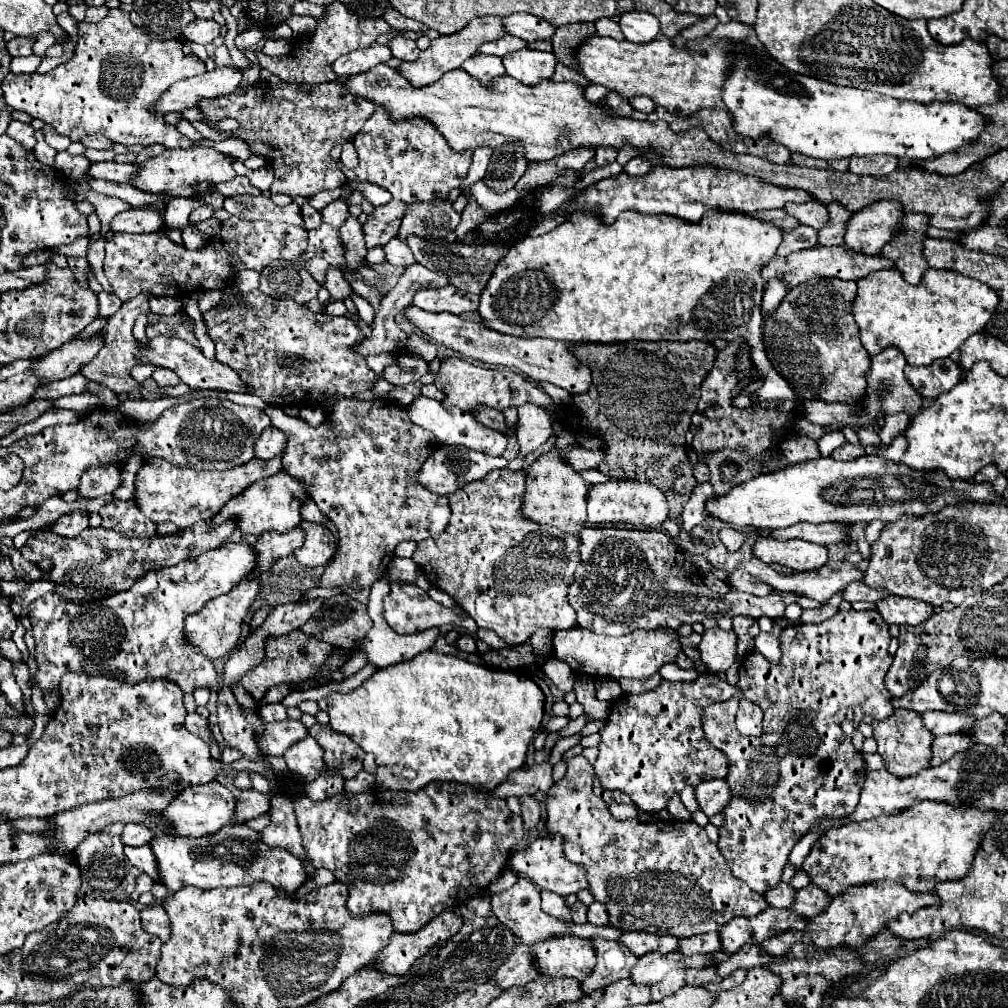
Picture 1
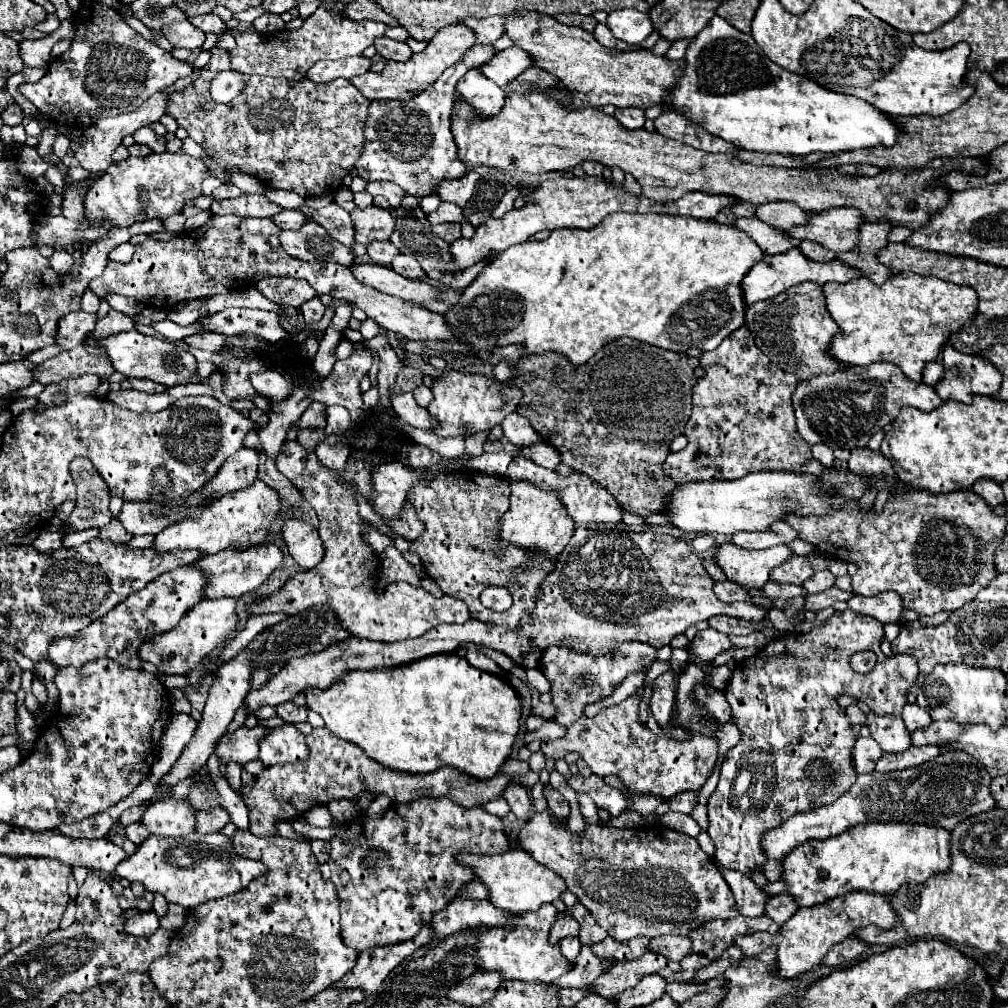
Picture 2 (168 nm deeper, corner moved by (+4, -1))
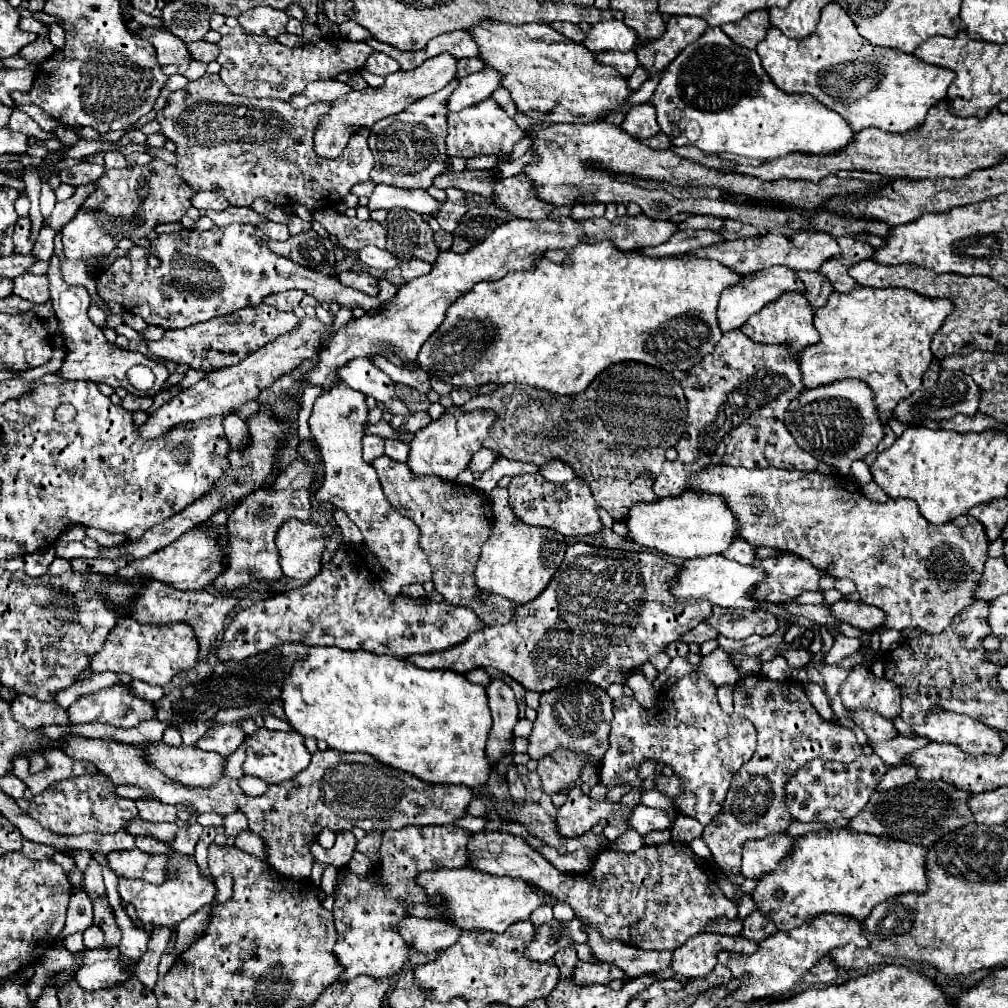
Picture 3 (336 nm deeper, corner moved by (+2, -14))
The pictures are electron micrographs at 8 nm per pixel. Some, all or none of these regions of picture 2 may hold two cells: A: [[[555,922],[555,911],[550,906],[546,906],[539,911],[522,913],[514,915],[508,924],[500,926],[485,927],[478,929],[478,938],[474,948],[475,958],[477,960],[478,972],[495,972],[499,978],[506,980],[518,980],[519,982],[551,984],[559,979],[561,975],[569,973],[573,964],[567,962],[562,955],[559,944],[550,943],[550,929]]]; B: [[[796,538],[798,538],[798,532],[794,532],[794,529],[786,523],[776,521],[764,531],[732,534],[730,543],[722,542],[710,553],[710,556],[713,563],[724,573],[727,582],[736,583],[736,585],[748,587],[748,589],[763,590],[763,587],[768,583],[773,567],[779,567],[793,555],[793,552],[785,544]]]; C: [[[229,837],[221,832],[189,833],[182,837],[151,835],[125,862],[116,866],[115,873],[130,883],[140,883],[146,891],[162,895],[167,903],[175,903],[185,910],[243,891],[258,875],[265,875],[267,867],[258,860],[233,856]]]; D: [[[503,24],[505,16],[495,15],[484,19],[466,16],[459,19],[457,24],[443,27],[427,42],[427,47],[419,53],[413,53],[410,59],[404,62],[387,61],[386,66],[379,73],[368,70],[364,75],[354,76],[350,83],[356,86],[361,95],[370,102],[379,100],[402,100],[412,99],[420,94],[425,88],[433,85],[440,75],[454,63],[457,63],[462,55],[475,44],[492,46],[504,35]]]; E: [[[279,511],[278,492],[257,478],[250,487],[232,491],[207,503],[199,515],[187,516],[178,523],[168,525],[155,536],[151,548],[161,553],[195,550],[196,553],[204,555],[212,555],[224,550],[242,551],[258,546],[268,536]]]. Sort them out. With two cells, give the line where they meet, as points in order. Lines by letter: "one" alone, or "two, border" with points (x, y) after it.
A: one
B: two, border (730, 543), (747, 550), (763, 549), (777, 544), (784, 544)
C: one
D: two, border (458, 23), (466, 26), (473, 33), (475, 43)
E: one

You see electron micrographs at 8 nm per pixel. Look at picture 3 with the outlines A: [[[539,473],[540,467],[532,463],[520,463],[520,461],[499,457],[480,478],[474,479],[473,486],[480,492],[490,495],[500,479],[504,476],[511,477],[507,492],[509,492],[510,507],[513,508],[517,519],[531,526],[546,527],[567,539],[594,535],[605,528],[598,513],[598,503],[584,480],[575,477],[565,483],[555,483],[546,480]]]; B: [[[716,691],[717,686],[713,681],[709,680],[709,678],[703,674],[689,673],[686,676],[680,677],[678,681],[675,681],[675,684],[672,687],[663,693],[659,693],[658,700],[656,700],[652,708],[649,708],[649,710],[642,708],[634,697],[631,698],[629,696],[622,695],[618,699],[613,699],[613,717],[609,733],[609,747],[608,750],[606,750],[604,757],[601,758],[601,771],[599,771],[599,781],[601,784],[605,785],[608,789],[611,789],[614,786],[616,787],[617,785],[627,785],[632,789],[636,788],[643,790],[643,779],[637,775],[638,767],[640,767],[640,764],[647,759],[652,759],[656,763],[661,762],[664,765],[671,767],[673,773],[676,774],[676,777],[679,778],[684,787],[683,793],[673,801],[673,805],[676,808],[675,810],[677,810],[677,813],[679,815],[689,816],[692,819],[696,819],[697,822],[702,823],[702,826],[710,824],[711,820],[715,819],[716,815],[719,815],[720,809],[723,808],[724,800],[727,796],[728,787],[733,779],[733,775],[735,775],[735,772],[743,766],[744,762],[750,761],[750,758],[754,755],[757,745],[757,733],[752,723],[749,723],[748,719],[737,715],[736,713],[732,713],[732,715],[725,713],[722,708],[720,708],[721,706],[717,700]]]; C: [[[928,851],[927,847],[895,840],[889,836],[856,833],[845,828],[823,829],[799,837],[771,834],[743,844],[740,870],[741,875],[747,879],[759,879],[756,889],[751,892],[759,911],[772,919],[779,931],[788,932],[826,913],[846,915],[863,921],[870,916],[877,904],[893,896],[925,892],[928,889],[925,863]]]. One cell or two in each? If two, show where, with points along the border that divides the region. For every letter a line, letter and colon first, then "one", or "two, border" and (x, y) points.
A: two, border (538, 473), (521, 473), (511, 477)
B: one
C: two, border (799, 837), (788, 854), (776, 867), (758, 878)

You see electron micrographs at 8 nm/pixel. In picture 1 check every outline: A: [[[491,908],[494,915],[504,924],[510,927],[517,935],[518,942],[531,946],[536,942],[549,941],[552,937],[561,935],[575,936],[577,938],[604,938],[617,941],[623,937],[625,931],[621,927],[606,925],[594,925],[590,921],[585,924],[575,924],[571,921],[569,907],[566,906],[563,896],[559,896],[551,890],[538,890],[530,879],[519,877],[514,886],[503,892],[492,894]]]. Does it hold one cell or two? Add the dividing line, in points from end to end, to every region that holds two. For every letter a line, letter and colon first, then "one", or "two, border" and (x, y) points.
A: two, border (540, 890), (540, 906), (547, 913), (560, 918), (566, 918), (570, 921)

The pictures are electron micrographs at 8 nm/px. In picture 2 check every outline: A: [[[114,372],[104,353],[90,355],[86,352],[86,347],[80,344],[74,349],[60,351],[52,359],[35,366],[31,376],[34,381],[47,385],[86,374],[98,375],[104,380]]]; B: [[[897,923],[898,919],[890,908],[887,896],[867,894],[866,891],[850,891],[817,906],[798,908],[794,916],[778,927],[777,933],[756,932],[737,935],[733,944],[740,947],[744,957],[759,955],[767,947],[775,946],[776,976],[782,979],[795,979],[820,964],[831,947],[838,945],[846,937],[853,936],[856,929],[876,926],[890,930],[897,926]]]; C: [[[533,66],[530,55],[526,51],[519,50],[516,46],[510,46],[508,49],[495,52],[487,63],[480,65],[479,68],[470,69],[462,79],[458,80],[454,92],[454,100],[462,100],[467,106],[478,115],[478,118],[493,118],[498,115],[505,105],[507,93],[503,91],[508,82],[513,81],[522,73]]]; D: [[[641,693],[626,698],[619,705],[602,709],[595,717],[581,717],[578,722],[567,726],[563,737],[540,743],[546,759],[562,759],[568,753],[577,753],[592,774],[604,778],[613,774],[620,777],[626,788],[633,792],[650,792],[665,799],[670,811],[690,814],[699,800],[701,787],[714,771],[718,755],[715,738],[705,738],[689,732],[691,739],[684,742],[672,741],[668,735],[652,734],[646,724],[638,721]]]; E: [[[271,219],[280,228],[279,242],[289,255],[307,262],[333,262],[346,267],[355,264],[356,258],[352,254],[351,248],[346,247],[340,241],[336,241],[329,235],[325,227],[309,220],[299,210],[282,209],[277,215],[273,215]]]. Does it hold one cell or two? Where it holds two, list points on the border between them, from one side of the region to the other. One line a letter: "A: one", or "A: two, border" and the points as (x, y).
A: one
B: one
C: two, border (479, 68), (478, 70), (482, 74), (502, 88)
D: two, border (696, 792), (694, 790), (686, 790), (665, 799)
E: two, border (308, 219), (297, 229), (281, 230)

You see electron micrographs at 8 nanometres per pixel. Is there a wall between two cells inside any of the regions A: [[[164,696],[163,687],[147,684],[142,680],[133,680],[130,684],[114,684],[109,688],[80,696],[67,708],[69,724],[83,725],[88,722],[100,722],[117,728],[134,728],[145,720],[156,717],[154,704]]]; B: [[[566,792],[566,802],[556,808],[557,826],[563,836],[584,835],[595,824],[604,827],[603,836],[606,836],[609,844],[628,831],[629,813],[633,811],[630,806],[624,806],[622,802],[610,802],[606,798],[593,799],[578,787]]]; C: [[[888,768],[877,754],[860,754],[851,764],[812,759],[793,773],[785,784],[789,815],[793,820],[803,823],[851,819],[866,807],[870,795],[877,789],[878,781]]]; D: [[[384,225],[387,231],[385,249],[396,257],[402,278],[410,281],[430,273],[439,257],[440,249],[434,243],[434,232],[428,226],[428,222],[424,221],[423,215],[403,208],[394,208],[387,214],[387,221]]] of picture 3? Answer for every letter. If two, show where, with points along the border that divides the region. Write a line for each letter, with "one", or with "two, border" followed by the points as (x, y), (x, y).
A: two, border (127, 685), (135, 695), (154, 703)
B: one
C: one
D: two, border (399, 265), (412, 258), (427, 261), (432, 265)

